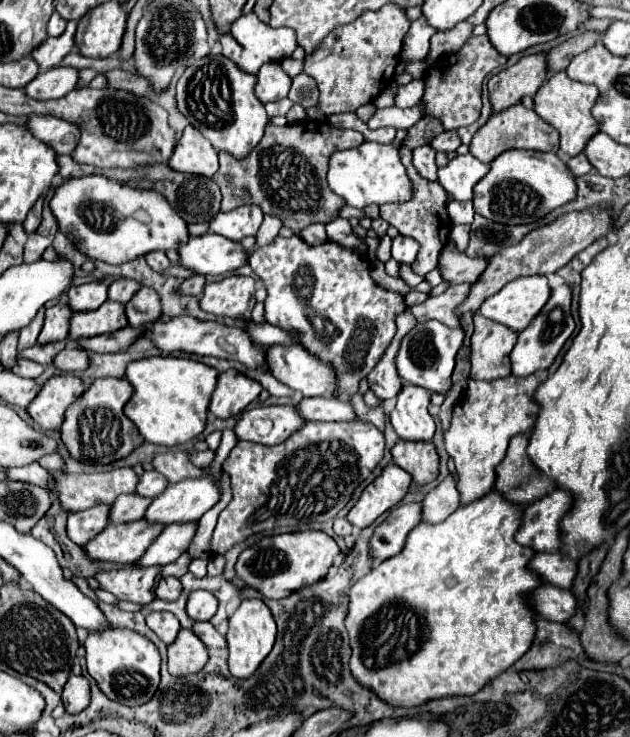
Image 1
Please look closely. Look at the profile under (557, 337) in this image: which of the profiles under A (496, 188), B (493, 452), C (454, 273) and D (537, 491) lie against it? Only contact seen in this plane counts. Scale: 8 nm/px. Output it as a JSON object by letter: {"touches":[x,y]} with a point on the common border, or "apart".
{"A":"apart","B":{"touches":[528,374]},"C":"apart","D":"apart"}

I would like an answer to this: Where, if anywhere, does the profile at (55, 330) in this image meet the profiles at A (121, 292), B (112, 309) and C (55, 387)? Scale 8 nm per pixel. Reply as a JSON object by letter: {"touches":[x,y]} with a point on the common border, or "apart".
{"A":"apart","B":{"touches":[69,325]},"C":"apart"}

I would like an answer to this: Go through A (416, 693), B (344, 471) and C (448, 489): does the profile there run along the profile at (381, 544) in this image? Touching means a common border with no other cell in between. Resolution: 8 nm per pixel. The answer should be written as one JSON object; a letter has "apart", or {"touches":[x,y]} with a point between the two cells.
{"A":{"touches":[404,543]},"B":"apart","C":{"touches":[421,511]}}

